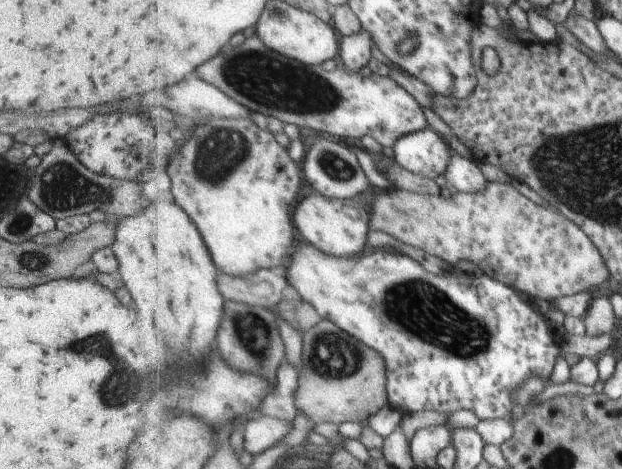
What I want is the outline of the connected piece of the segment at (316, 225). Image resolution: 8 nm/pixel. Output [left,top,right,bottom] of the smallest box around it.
[294,190,371,257]

